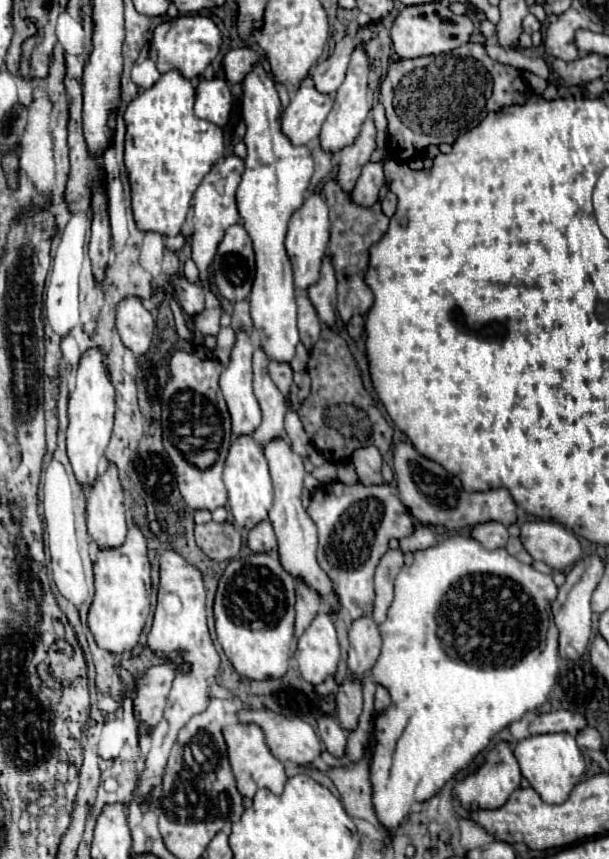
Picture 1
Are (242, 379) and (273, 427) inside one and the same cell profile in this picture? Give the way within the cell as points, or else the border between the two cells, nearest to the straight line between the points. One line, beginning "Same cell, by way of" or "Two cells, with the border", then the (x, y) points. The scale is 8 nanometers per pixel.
Two cells, with the border (252, 436), (256, 429), (258, 429), (259, 424), (262, 423), (262, 412), (253, 392), (252, 361), (256, 344)

